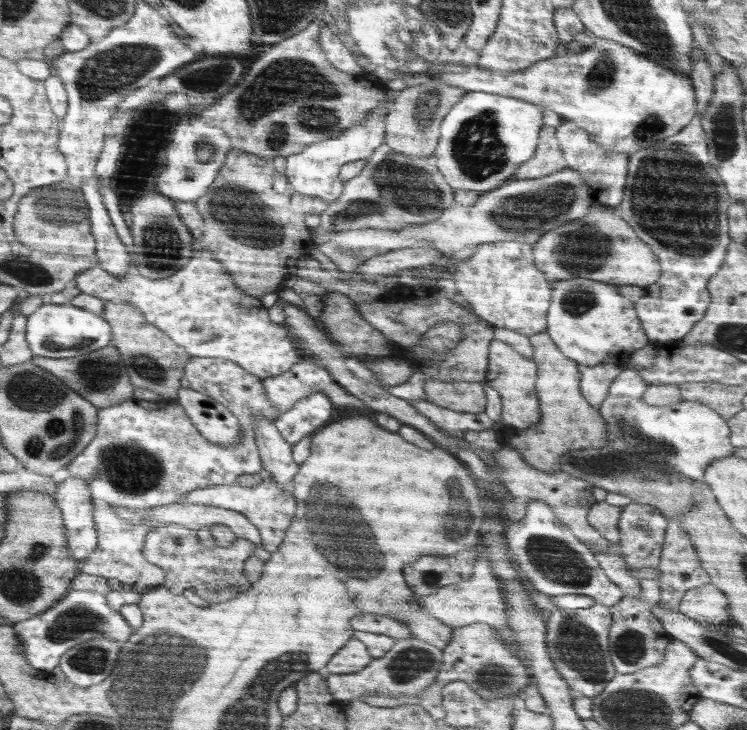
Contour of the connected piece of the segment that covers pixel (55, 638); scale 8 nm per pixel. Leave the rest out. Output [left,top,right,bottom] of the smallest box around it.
[13,588,132,672]

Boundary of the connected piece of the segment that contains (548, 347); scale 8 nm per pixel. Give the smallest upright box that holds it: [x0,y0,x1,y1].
[506,331,607,472]

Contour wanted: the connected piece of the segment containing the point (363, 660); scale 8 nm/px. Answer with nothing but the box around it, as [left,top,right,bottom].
[326,637,371,674]

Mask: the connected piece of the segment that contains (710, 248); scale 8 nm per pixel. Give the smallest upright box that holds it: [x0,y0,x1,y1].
[617,122,731,345]

